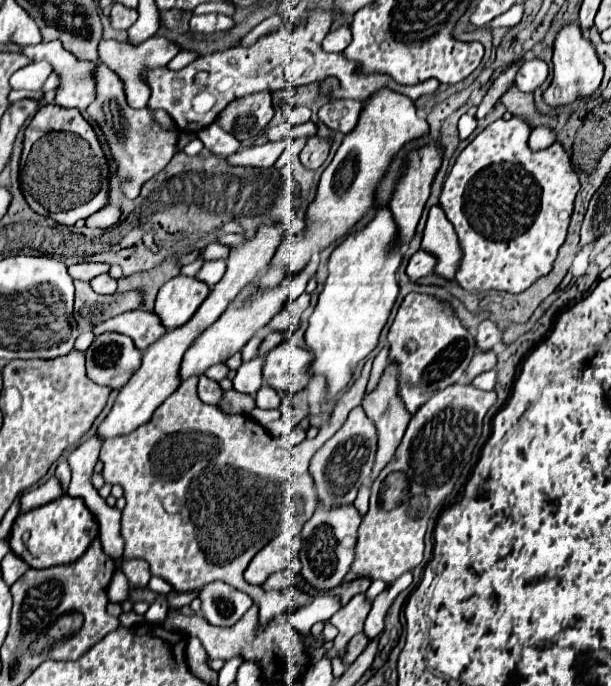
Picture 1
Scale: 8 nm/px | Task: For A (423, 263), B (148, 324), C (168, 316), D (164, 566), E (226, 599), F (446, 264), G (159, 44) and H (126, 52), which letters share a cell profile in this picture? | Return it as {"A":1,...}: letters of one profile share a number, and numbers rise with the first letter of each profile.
{"A":1,"B":2,"C":3,"D":4,"E":5,"F":6,"G":7,"H":7}

